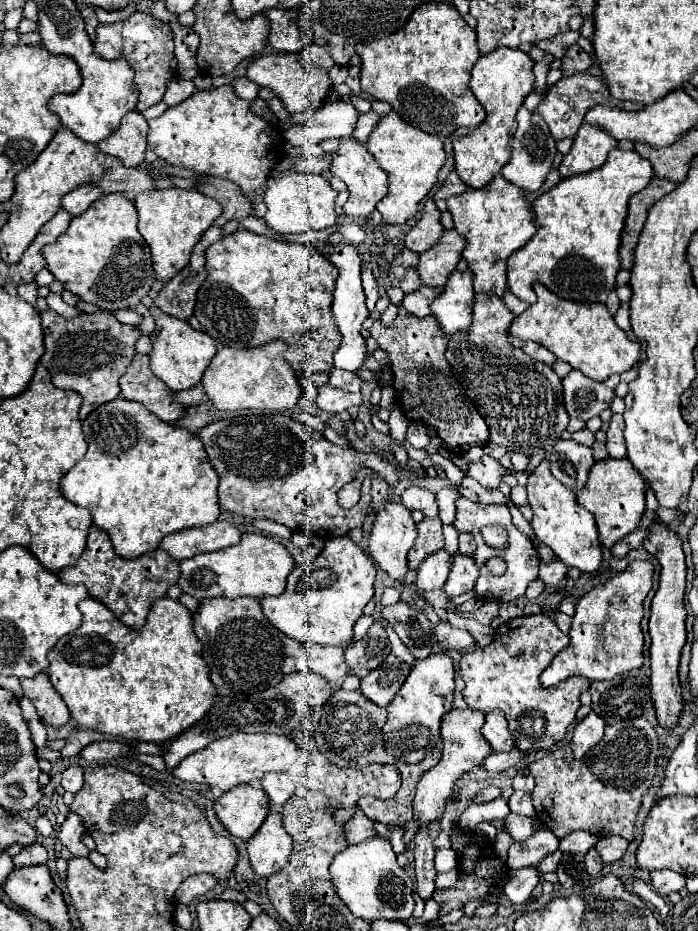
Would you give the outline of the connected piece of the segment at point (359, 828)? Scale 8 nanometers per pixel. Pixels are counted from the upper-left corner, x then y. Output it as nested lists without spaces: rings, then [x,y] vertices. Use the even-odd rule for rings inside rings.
[[[357,809],[355,817],[349,823],[345,823],[345,833],[347,833],[345,837],[347,837],[349,845],[357,845],[357,843],[361,843],[361,841],[377,835],[377,831],[373,827],[373,821],[367,819],[361,809]]]

